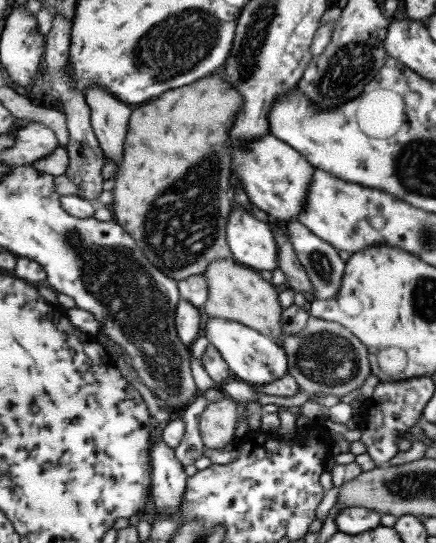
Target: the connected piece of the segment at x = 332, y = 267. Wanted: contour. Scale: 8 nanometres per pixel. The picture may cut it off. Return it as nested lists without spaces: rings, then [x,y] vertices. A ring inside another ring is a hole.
[[[288,221],[284,225],[298,265],[302,265],[312,279],[314,293],[310,295],[314,295],[314,301],[332,299],[338,293],[344,275],[344,261],[338,257],[338,251],[298,221]]]

